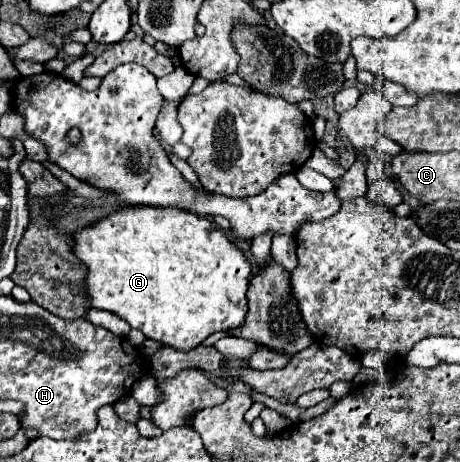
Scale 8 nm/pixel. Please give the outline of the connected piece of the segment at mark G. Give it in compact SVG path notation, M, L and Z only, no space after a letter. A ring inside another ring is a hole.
M120 208L92 226L72 234L72 254L88 270L84 286L90 306L114 312L132 328L144 332L146 338L178 350L190 350L212 332L222 332L244 324L248 312L246 290L250 282L250 264L226 238L226 234L206 216L180 208Z

